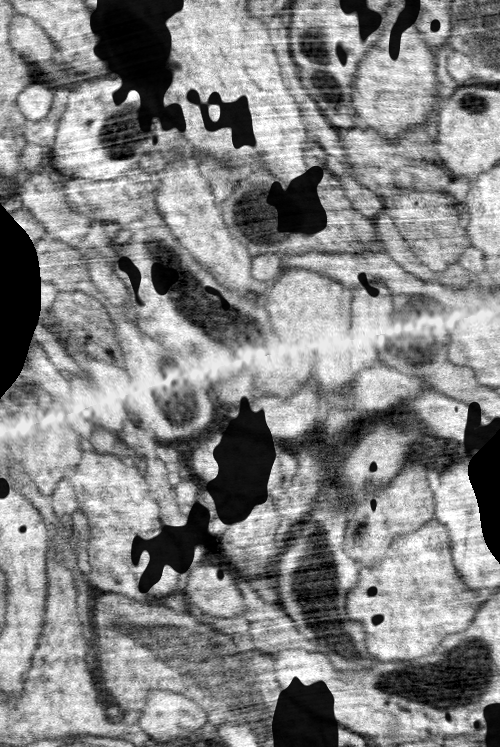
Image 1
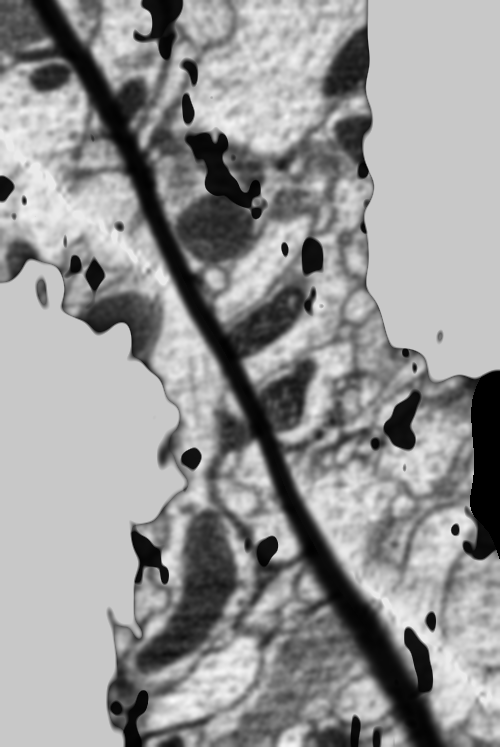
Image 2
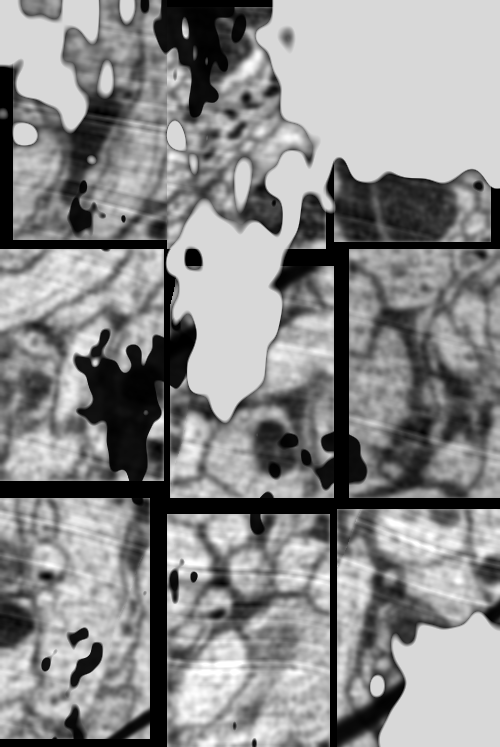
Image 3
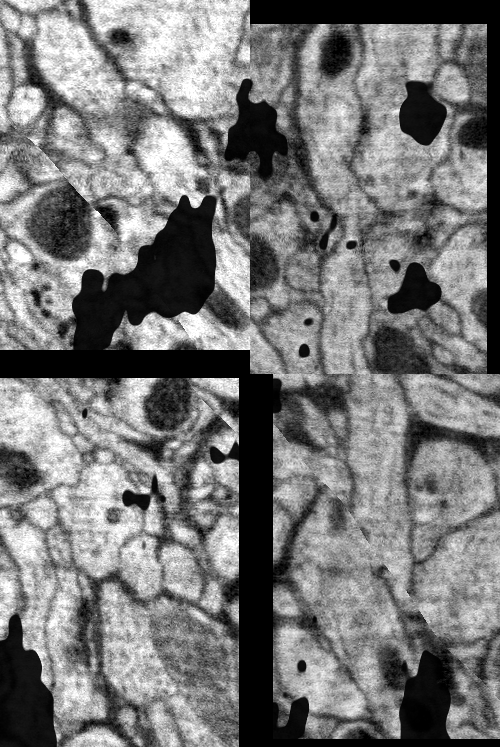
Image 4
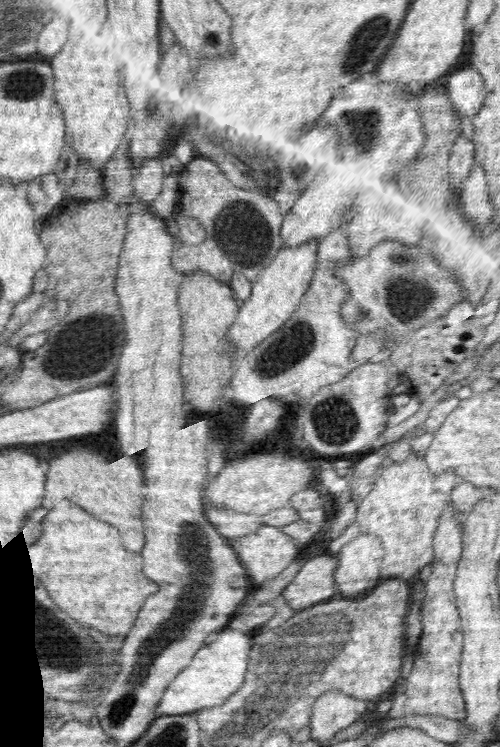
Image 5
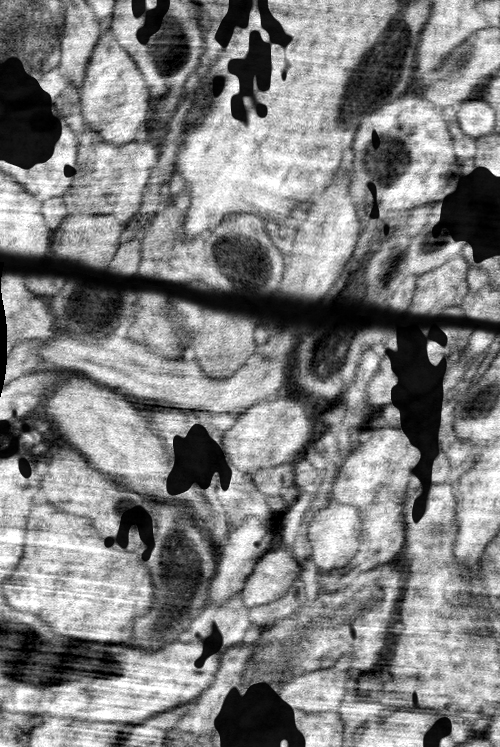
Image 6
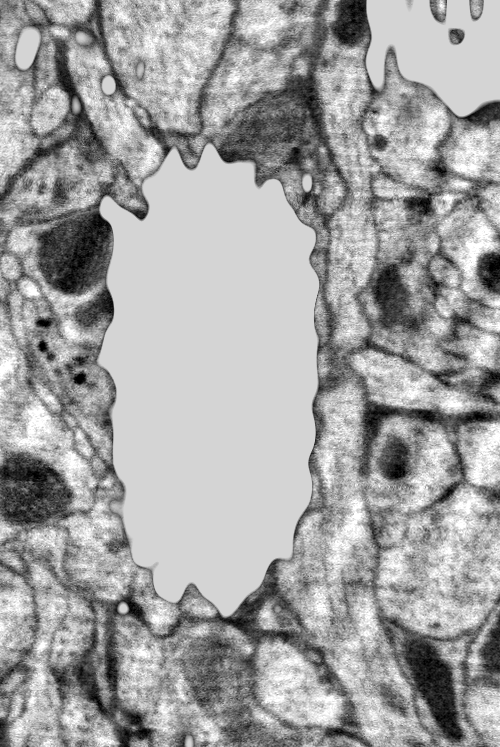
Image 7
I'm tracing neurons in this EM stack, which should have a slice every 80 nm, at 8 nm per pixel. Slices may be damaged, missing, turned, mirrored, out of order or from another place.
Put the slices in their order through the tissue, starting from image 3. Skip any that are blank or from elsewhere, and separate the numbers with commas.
3, 7, 4, 5, 2, 1, 6

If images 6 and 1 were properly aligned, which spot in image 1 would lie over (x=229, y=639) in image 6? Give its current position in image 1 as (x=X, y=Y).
(x=266, y=651)

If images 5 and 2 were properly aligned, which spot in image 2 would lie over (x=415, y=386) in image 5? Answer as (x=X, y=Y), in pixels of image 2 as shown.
(x=368, y=381)

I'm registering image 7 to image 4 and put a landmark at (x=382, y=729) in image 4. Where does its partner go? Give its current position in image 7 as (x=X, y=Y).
(x=374, y=746)

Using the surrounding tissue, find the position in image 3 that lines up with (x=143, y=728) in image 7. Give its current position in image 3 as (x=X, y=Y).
(x=387, y=447)

